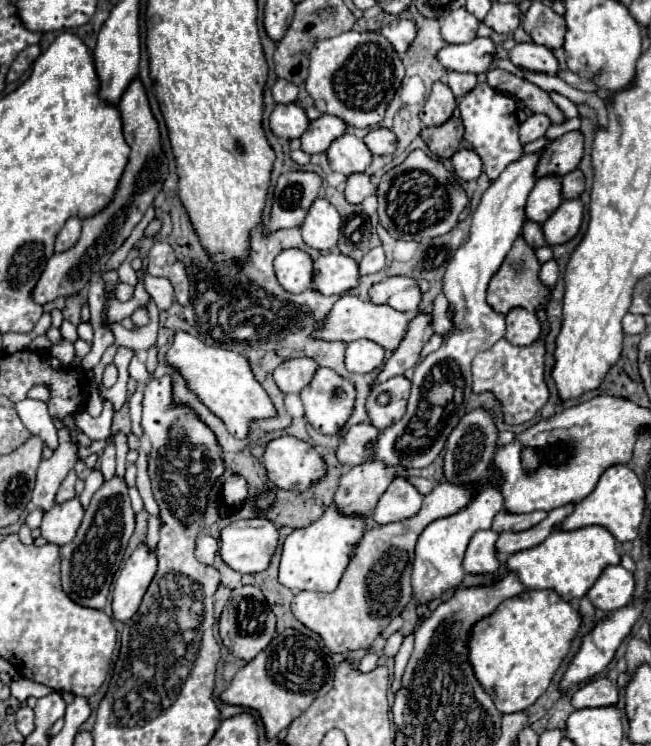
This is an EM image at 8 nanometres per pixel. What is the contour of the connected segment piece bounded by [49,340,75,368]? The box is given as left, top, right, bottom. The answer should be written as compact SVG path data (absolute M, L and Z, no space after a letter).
M63 340L61 344L57 344L57 346L53 346L53 348L49 350L49 356L57 358L59 364L61 364L61 368L65 368L65 366L71 364L71 360L73 360L73 352L75 352L75 350L73 350L73 344L67 342L67 340Z

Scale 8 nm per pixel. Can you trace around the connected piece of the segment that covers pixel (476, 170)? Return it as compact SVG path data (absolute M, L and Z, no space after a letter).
M459 150L459 152L455 152L453 158L451 158L451 162L453 162L455 174L461 180L465 180L465 182L477 180L479 174L481 174L481 170L483 170L483 162L477 156L477 152L473 152L473 150Z

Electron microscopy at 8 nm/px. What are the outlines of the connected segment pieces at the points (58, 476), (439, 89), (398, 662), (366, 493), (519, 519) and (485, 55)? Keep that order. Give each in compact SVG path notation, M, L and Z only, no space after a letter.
M67 428L57 430L59 434L59 446L53 450L53 456L47 460L41 460L39 472L37 472L37 486L33 490L33 506L41 510L49 510L55 504L55 494L59 490L59 484L67 476L67 472L73 468L73 464L79 460L77 456L77 442L71 440L71 434Z
M435 82L423 110L419 112L419 118L425 126L441 126L451 118L455 108L457 108L457 100L451 88L443 82Z
M409 634L403 640L403 644L401 644L401 648L399 648L397 656L395 656L395 672L393 672L393 682L391 682L391 692L393 694L397 694L397 688L401 688L401 676L405 672L405 664L409 660L411 652L413 652L413 634Z
M365 462L351 468L351 472L339 480L339 488L333 498L335 508L345 516L369 518L393 476L405 476L405 470L401 466L387 468L381 462Z
M501 510L491 524L491 530L495 532L523 532L533 528L535 524L539 524L541 520L545 520L545 512L529 512L529 514L511 514Z
M475 38L469 44L447 44L437 52L437 60L445 70L453 72L487 72L491 58L495 54L495 44L491 38Z

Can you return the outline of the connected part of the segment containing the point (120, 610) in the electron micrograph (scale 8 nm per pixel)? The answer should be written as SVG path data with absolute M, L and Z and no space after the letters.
M147 544L137 546L125 568L119 572L113 586L113 618L119 622L129 620L147 592L157 570L157 556L147 548Z

